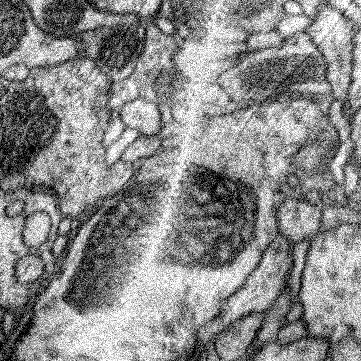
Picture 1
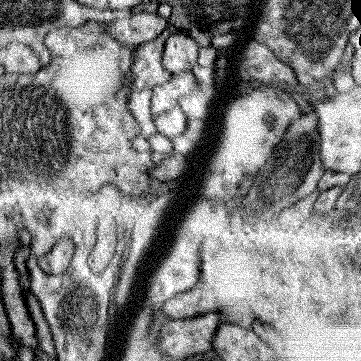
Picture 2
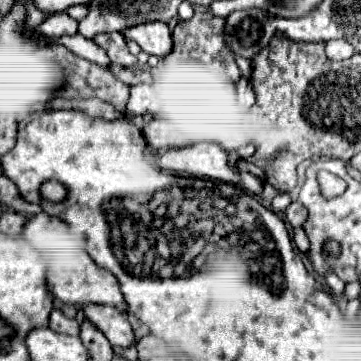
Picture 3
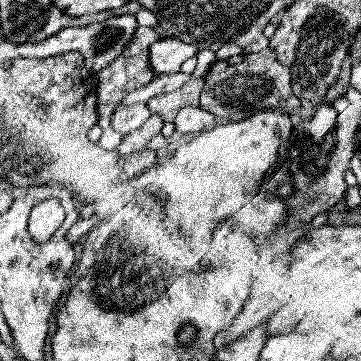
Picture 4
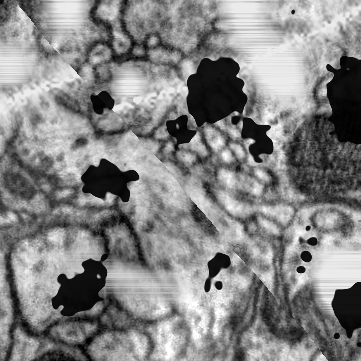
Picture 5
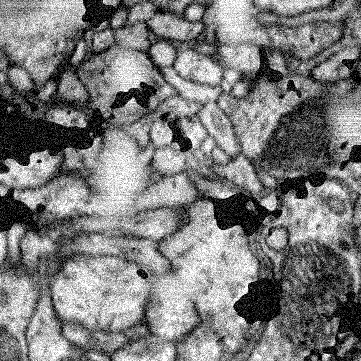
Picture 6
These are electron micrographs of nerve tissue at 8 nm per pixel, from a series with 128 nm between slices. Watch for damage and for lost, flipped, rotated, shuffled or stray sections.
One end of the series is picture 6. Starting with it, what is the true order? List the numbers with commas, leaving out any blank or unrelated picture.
6, 5, 2, 4, 1, 3

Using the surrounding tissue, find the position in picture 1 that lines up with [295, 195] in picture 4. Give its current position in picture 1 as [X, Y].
[296, 197]

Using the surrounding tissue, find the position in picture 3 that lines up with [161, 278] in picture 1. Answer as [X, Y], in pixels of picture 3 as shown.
[200, 290]

